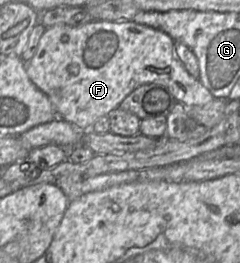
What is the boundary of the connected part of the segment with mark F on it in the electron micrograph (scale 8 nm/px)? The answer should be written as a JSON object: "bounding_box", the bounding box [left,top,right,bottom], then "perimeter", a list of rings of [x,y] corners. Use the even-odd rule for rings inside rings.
{"bounding_box":[25,21,214,131],"perimeter":[[[92,21],[81,26],[58,24],[45,30],[35,55],[25,62],[25,69],[33,84],[48,96],[58,118],[90,131],[97,120],[117,109],[132,91],[145,84],[166,86],[177,102],[187,106],[205,105],[214,99],[199,79],[187,72],[174,52],[174,45],[165,32],[134,21]]]}

